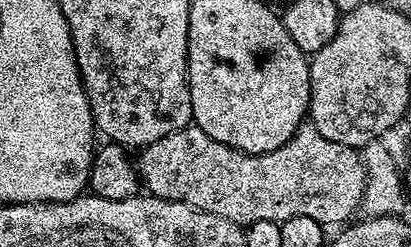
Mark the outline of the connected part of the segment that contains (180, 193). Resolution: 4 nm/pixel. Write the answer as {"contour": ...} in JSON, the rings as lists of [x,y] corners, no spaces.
{"contour":[[[310,121],[301,123],[286,145],[261,155],[251,155],[214,141],[195,125],[183,127],[154,141],[143,148],[139,155],[138,174],[147,194],[185,203],[199,211],[214,213],[218,217],[226,217],[226,221],[241,225],[254,221],[274,221],[281,224],[290,217],[314,217],[314,221],[322,225],[347,224],[353,218],[351,215],[361,210],[364,184],[367,181],[362,159],[316,159],[316,126]]]}

